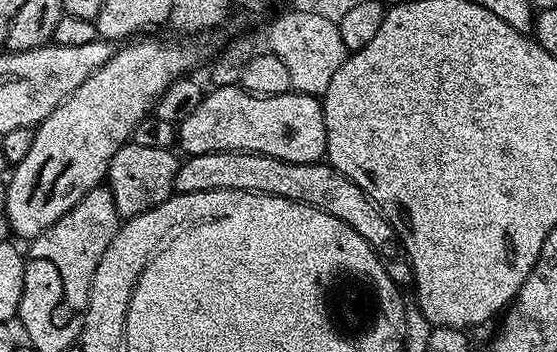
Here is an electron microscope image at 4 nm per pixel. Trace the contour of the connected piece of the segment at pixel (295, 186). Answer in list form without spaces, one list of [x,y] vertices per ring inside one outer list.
[[[216,151],[208,155],[187,156],[178,166],[175,193],[199,193],[200,191],[248,191],[267,193],[293,201],[303,201],[305,205],[315,205],[328,215],[336,215],[352,231],[368,239],[370,246],[382,258],[388,275],[399,287],[409,286],[414,280],[414,270],[403,250],[402,241],[392,223],[382,214],[374,200],[363,189],[356,187],[352,179],[340,175],[328,163],[288,163],[284,159],[269,157],[263,153],[233,153]]]

